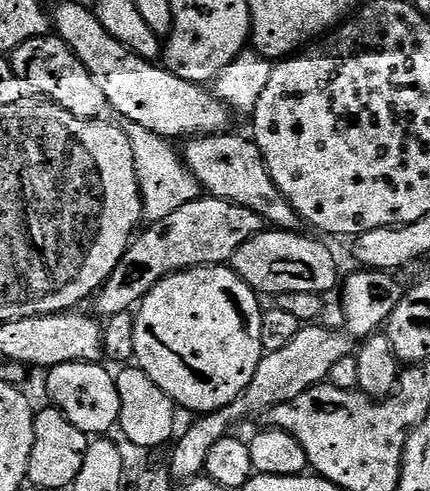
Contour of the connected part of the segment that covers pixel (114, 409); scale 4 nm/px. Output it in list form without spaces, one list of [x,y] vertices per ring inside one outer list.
[[[71,362],[53,366],[47,371],[46,390],[50,396],[49,401],[60,410],[67,419],[83,434],[89,436],[104,436],[111,433],[119,423],[121,401],[118,397],[118,388],[115,375],[108,372],[105,365],[92,362]]]

